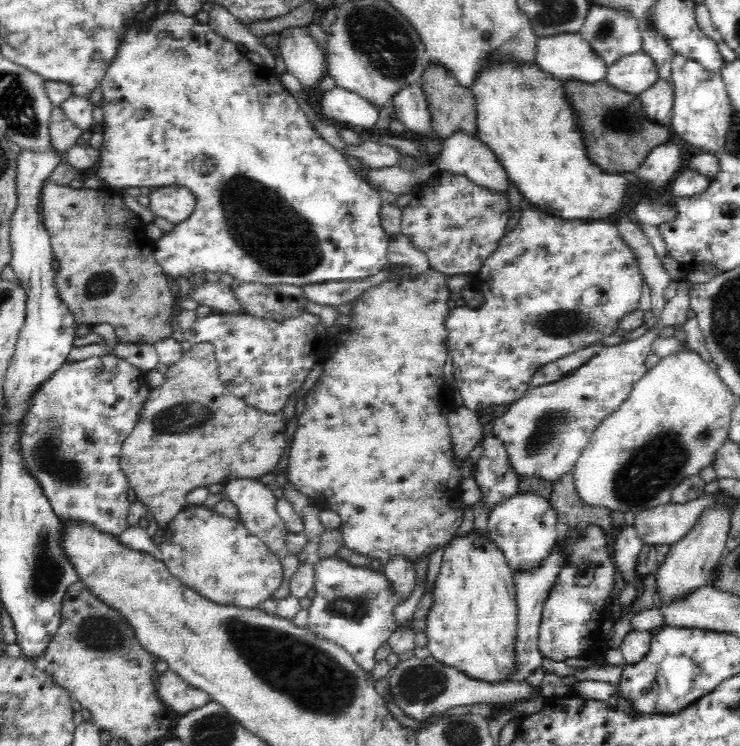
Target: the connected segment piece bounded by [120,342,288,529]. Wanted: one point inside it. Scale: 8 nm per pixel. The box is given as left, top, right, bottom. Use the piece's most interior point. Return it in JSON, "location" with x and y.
{"location":[191,432]}

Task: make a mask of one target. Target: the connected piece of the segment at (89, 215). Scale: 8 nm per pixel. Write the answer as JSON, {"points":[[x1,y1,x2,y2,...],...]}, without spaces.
{"points":[[52,178,45,180,44,185,41,188,40,198,40,211,42,213,42,223,46,227,46,231,50,236,51,248,53,249,53,257,62,264,62,280,56,280,56,286,59,292,59,296,63,299,63,304,70,309,71,314,74,315,75,322,86,322,86,324,110,324,113,327,117,339,120,343,135,343,137,340,141,340,144,343,154,343,161,341,162,338,170,337,173,333,172,316,173,316,173,304,174,297,170,293,168,278,164,276,160,265,155,259,155,249,153,248,153,242,150,242,143,233,145,223,141,221,138,214,134,213,130,207,128,207,121,198,121,195,115,189,108,187,92,188,72,188,68,185,62,186,54,183]]}

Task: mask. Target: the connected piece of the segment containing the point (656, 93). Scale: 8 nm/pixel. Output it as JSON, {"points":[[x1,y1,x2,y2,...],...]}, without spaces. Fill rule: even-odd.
{"points":[[658,79,653,87,638,96,646,118,664,126,665,129,671,128,671,119,668,117,673,108,673,85]]}

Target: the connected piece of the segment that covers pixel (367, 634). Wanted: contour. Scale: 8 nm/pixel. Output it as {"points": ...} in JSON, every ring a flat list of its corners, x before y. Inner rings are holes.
{"points":[[320,557,313,563,316,596,309,610,308,628,319,638,344,648,362,670,371,672,377,650,390,642,397,625,393,611,406,599,398,595,385,573,350,564,340,557]]}

